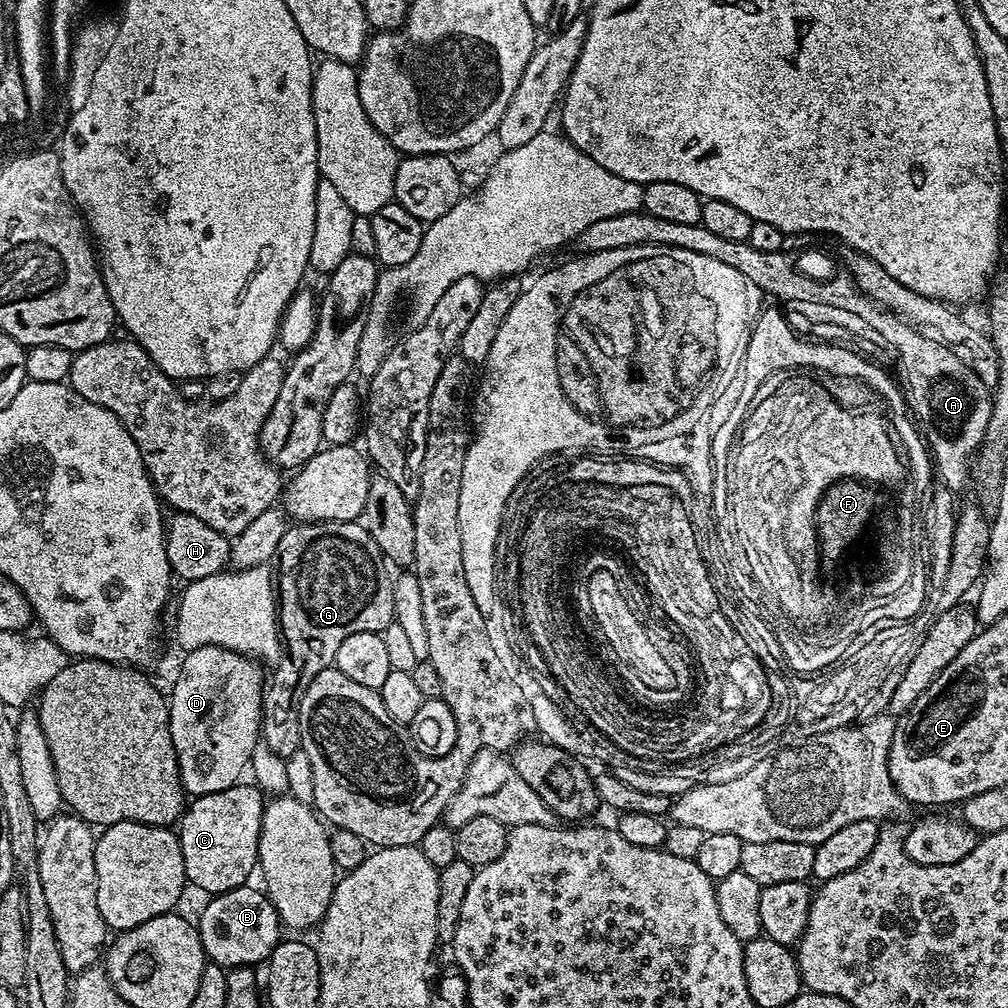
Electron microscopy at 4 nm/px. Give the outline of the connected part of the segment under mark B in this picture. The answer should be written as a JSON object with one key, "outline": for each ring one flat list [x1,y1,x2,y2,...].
{"outline":[[252,887,213,895,209,899,212,901,200,912,198,927,205,957,225,970,263,965,282,939,282,925,276,907,261,889,259,892]]}

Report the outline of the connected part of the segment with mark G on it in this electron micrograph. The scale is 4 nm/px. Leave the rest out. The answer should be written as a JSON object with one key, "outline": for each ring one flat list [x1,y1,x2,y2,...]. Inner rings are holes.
{"outline":[[355,520,293,523,278,542,274,564,278,569,278,631,284,653,264,689,260,735,276,756,287,758,301,749,300,703,306,686,322,670,335,665,338,646,350,634,383,634,386,626,394,623,393,577,388,576,378,542]]}

